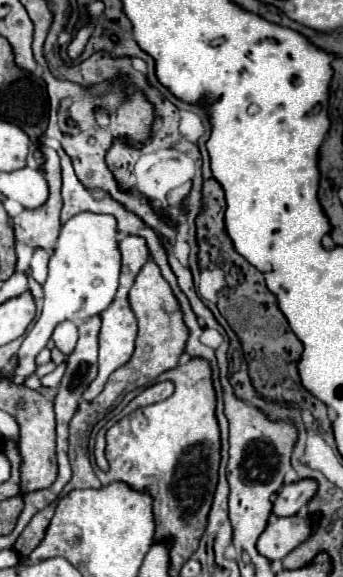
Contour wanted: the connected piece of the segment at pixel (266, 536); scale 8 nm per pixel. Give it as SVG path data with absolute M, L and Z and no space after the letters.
M288 516L288 518L270 518L266 530L258 538L258 552L270 560L280 560L292 546L300 546L304 538L308 538L308 530L312 530L312 522L308 522L308 516Z

